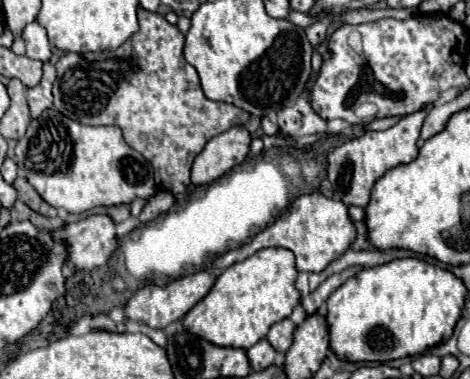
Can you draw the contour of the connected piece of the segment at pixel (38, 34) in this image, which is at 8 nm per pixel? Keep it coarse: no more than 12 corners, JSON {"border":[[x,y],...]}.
{"border":[[38,22],[22,32],[26,56],[50,60],[52,56],[46,30]]}

